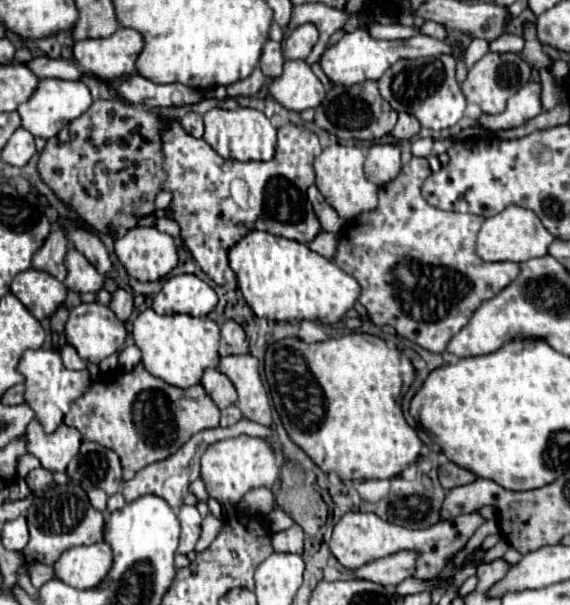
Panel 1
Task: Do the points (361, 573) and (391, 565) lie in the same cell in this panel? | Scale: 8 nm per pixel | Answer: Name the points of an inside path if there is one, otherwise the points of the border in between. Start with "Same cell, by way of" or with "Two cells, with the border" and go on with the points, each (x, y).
Same cell, by way of (376, 572)

